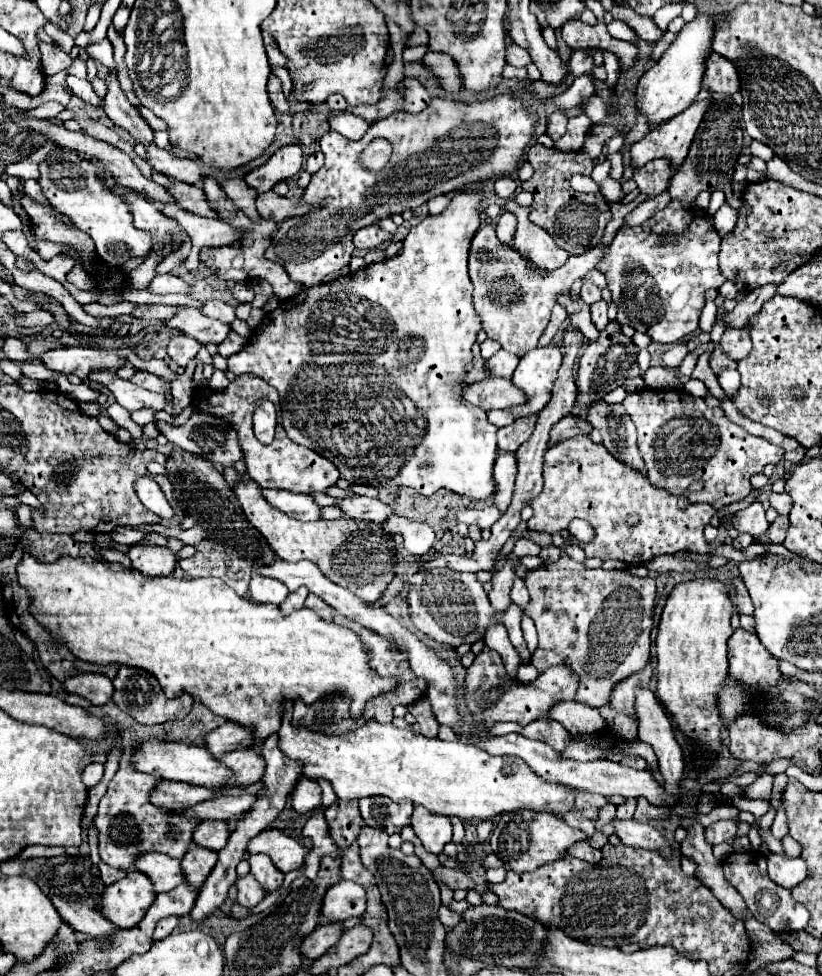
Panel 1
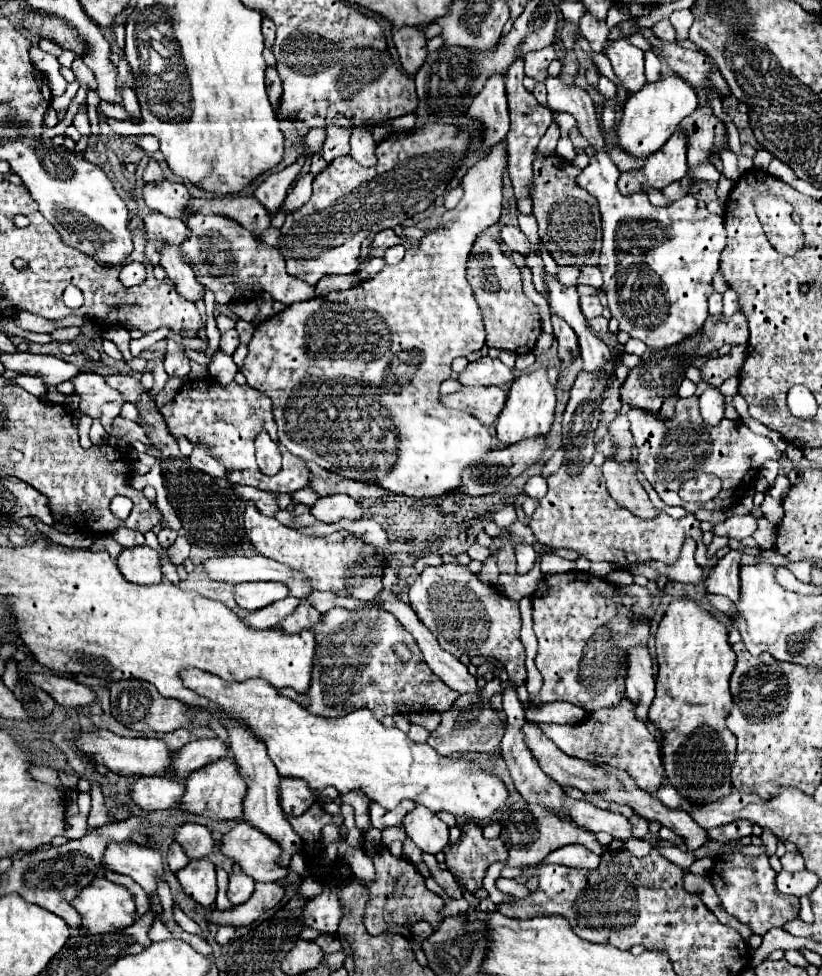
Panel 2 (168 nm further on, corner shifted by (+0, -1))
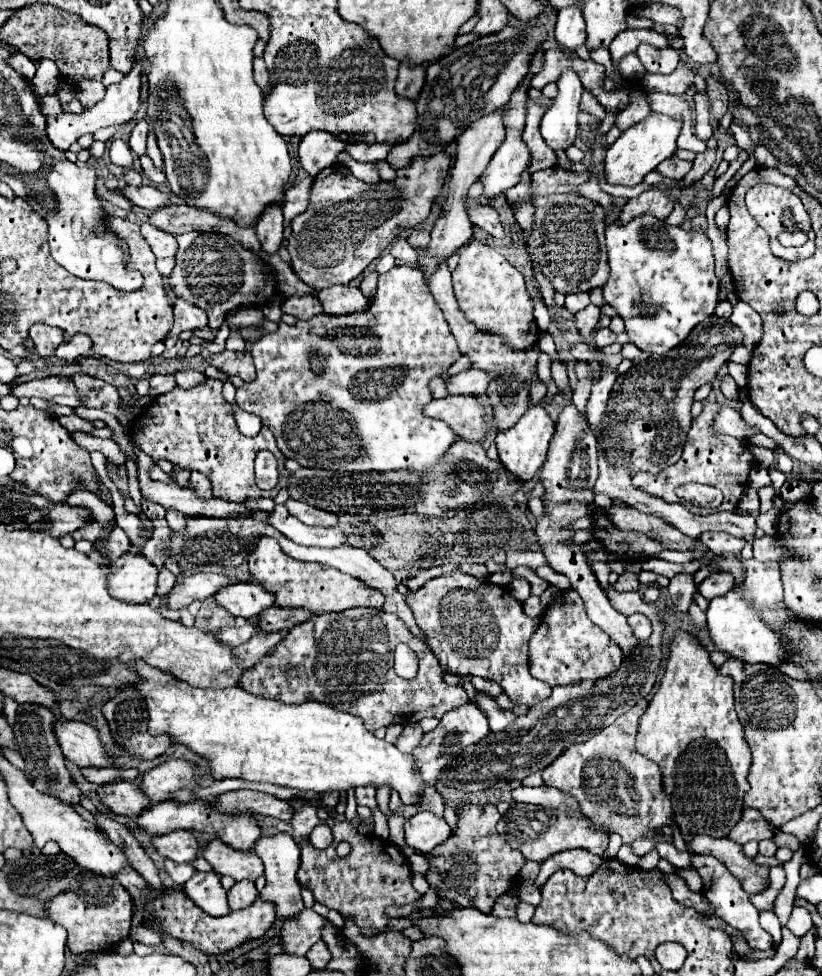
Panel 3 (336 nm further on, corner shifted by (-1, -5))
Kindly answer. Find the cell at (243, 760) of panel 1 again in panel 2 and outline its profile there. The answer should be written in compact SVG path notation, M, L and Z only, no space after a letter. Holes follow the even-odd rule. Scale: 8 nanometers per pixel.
M221 758L213 764L207 764L205 768L199 768L197 772L189 774L185 786L187 790L179 806L183 810L219 820L233 820L239 818L243 812L243 798L247 794L247 776L241 772L241 768L237 768L237 762L233 758Z

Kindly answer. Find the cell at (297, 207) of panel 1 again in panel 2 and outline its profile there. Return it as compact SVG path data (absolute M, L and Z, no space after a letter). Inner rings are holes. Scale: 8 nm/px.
M223 196L213 200L201 200L193 198L189 208L193 212L203 214L223 214L227 218L233 218L241 226L249 228L249 232L261 232L271 226L271 216L265 212L265 206L259 204L253 196Z

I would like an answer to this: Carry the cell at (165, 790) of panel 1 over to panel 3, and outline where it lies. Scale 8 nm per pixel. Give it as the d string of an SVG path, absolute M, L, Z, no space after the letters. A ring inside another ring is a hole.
M110 782L104 786L98 786L96 794L100 796L102 804L120 816L138 816L144 808L150 806L150 800L146 794L140 792L140 788L134 782Z

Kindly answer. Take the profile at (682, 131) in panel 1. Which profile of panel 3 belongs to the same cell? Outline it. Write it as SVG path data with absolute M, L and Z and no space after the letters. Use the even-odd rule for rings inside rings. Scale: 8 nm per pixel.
M670 188L670 194L664 194L662 190L648 190L648 192L640 194L638 198L632 198L624 206L620 220L622 220L622 224L628 224L630 220L634 220L642 214L652 214L658 220L666 220L678 198L680 198L680 188Z

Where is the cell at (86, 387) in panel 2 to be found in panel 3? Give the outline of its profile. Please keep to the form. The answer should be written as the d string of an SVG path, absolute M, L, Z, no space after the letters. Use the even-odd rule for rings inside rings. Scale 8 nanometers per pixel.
M46 378L46 380L24 380L18 384L10 384L10 394L16 398L44 398L52 400L70 408L82 406L82 402L76 396L76 386L72 380L60 380L60 378Z

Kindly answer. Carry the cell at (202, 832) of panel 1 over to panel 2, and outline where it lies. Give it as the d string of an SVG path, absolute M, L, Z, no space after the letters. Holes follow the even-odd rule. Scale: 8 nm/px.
M187 822L187 824L183 824L181 828L175 830L175 842L179 842L183 846L185 854L191 860L209 856L217 846L213 832L207 826L191 824L191 822Z

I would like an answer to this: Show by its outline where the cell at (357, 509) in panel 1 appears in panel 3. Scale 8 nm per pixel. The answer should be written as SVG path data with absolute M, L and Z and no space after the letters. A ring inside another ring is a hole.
M288 500L284 504L288 508L288 512L298 518L300 522L308 524L308 526L336 526L338 524L338 516L332 514L332 512L324 512L320 508L314 508L314 506L308 506L308 504L302 504L302 502L296 502L296 500Z

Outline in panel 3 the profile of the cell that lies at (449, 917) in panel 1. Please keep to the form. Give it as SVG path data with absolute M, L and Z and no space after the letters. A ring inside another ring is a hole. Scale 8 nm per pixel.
M290 800L294 808L294 816L288 822L280 820L264 820L260 826L268 836L274 836L274 832L286 832L294 838L294 842L300 848L300 868L298 868L298 882L300 886L306 886L312 890L316 902L324 904L330 910L336 910L346 916L354 916L354 924L358 928L372 928L372 930L386 930L388 928L388 916L384 914L386 906L392 904L414 904L422 896L412 888L410 882L410 866L404 854L388 840L382 840L378 836L364 836L352 824L338 822L338 820L326 820L326 824L332 828L334 842L326 850L316 850L308 836L310 832L320 824L320 818L316 816L316 806L302 800ZM336 842L350 842L352 854L348 858L338 858L336 854Z

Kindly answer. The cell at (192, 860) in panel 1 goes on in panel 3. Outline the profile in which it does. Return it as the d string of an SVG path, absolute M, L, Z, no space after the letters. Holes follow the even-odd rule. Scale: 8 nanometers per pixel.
M196 872L186 884L184 892L210 916L226 916L230 914L226 902L226 890L220 884L220 876L216 872Z

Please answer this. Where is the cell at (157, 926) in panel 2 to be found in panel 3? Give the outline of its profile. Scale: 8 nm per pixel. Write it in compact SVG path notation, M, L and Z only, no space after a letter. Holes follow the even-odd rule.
M132 926L130 930L130 936L128 936L132 942L140 942L140 944L160 944L160 936L156 932L152 932L150 928L146 926Z

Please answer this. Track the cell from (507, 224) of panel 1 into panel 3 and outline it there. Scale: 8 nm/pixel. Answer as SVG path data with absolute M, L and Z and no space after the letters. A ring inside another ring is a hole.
M560 360L552 362L552 378L554 378L560 394L568 390L568 386L570 386L570 384L568 384L568 374L566 374L566 368L564 368L564 364L562 364Z

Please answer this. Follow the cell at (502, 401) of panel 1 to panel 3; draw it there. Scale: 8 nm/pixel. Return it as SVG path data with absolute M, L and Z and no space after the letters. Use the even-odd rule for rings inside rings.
M446 396L426 404L424 414L446 422L454 434L464 440L478 442L488 428L488 412L474 396Z

